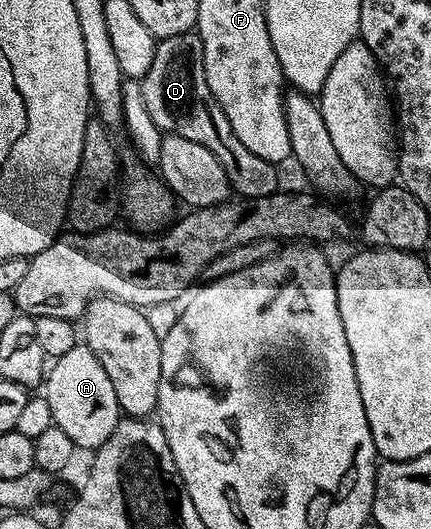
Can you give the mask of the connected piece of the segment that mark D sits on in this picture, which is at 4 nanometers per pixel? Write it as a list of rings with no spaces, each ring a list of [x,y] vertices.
[[[196,31],[171,35],[160,38],[156,47],[150,70],[140,82],[143,103],[147,103],[147,115],[155,119],[162,134],[178,133],[183,135],[183,139],[191,139],[191,143],[203,143],[203,147],[207,147],[207,151],[223,163],[223,171],[227,173],[234,194],[252,199],[278,192],[274,162],[251,155],[251,151],[239,143],[235,131],[231,131],[231,123],[227,123],[227,115],[223,115],[223,107],[215,103],[211,87],[207,87],[201,36]]]

